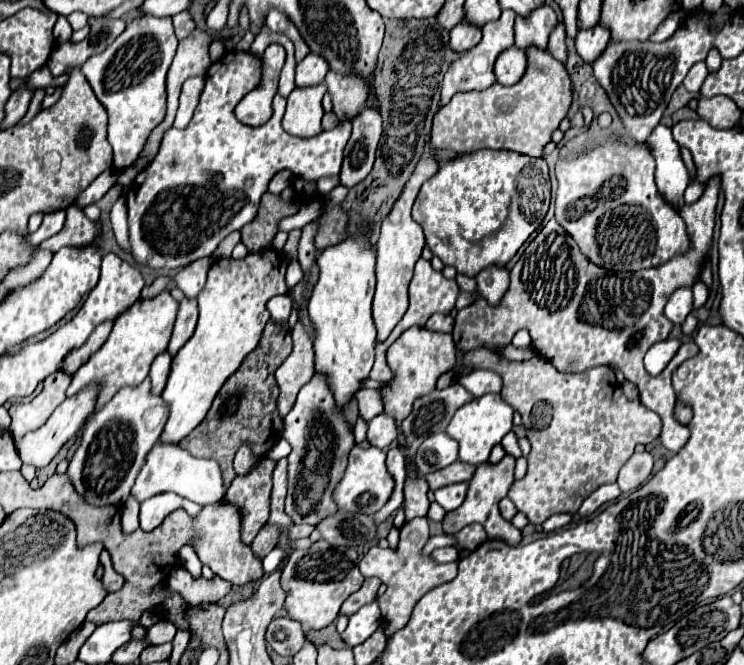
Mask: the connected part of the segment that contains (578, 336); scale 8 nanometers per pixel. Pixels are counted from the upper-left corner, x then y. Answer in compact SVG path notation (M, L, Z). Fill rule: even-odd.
M711 176L701 198L681 212L693 242L691 250L649 270L607 274L607 270L595 266L577 248L577 242L565 232L565 228L551 218L511 268L511 284L503 300L497 306L489 306L483 296L477 296L465 310L459 310L453 328L455 346L459 350L505 346L511 342L517 330L525 328L531 334L533 350L547 358L559 372L577 374L599 364L611 364L625 376L625 380L637 384L641 404L657 412L663 420L659 442L671 452L679 452L689 438L689 428L675 418L672 374L685 360L695 356L699 349L694 342L683 343L659 376L651 376L643 370L643 356L651 344L665 340L673 330L673 322L669 322L663 314L663 306L673 290L693 286L693 282L699 278L701 264L711 248L719 190L719 176ZM617 276L623 284L619 292Z

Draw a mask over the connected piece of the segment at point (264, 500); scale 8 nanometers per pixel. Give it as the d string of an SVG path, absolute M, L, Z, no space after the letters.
M263 458L245 476L235 476L223 502L237 508L241 516L241 542L251 544L253 536L265 526L269 518L269 494L271 494L271 472L275 462Z

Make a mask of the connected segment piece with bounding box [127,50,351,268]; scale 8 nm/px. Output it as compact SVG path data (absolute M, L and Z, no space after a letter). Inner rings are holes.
M231 50L221 60L213 62L207 70L207 84L201 94L199 106L187 128L169 128L163 136L159 154L141 170L127 192L129 208L129 244L131 254L137 264L149 268L183 268L197 258L211 256L219 242L233 230L241 230L257 214L259 200L267 190L269 180L279 170L291 170L303 180L319 180L325 176L339 176L343 148L351 134L349 122L339 122L331 132L321 132L313 138L291 136L281 128L281 118L285 112L285 98L275 94L273 116L267 124L251 128L241 124L233 110L245 92L253 90L261 80L261 60L249 52Z

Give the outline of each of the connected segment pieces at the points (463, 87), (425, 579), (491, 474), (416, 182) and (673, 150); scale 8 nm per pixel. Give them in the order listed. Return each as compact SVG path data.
M503 10L501 18L495 22L489 22L483 26L483 38L481 42L471 48L463 60L455 60L451 64L451 68L447 70L445 78L443 78L443 90L441 90L441 106L447 104L451 100L453 94L457 92L469 92L469 90L485 90L491 84L495 84L495 74L493 74L493 64L495 58L513 46L513 24L515 24L515 12Z
M417 518L411 522L405 522L401 528L401 536L399 536L399 546L393 548L379 548L379 546L371 546L369 552L363 556L363 560L359 562L361 574L365 578L369 576L377 576L381 582L387 584L387 592L383 596L377 598L383 620L387 622L387 636L391 636L393 632L397 632L399 628L405 626L405 622L411 616L413 606L417 604L417 600L429 592L431 588L449 582L455 578L457 570L445 570L443 564L433 562L431 558L421 558L421 548L425 546L429 538L429 526L427 526L427 518Z
M505 454L503 460L499 460L497 464L491 464L491 462L479 464L475 474L473 474L473 480L469 482L469 490L467 490L465 502L457 510L447 512L447 516L443 518L445 534L455 534L463 526L479 522L485 528L489 538L497 538L497 540L501 538L503 542L507 542L511 546L519 544L521 542L521 532L499 514L499 502L501 502L501 498L507 496L507 490L513 484L513 468L515 468L515 458L511 454Z
M427 142L421 162L417 164L413 176L405 184L405 188L403 188L399 200L395 202L393 210L387 214L387 218L381 224L381 236L379 236L379 242L377 242L377 268L375 268L377 292L375 292L375 298L373 298L373 320L375 320L375 328L377 328L377 340L387 340L391 330L397 326L397 322L405 314L407 286L409 286L409 280L411 280L411 274L413 274L413 266L421 258L421 250L425 246L423 230L411 218L411 206L413 206L423 182L429 180L437 170L439 170L437 160L433 158L431 146Z
M659 124L645 142L657 162L655 182L669 206L681 210L685 206L684 192L690 183L687 166L681 158L681 146L673 140L671 128Z

